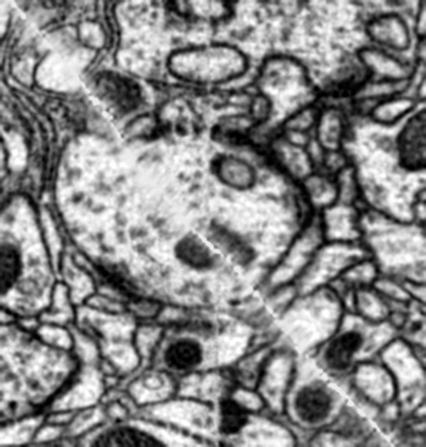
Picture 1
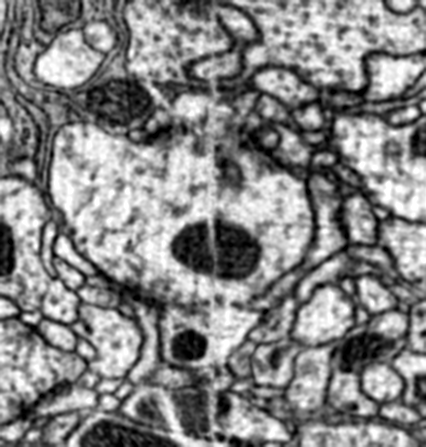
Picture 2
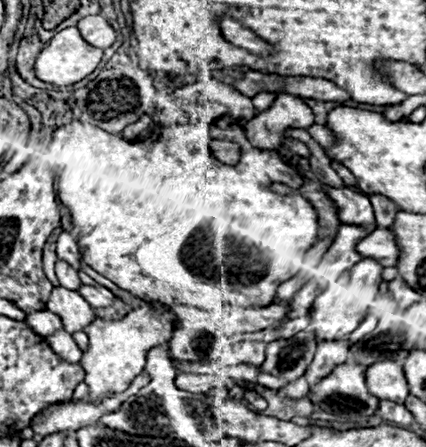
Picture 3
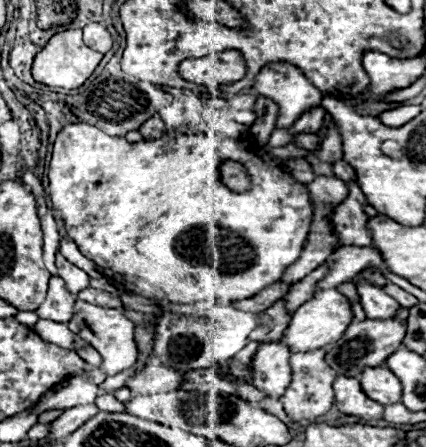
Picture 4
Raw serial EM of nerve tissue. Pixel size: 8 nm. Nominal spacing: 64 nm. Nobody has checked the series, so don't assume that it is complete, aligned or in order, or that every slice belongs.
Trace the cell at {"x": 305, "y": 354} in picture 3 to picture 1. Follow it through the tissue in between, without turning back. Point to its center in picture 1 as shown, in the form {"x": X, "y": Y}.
{"x": 277, "y": 372}

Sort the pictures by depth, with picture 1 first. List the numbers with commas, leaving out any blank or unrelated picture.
1, 4, 2, 3

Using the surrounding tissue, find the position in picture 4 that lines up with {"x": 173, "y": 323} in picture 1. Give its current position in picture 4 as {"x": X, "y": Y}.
{"x": 168, "y": 318}

